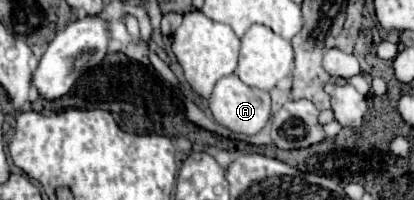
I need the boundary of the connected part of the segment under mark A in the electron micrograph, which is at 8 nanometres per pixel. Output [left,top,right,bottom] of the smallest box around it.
[208,74,270,134]

